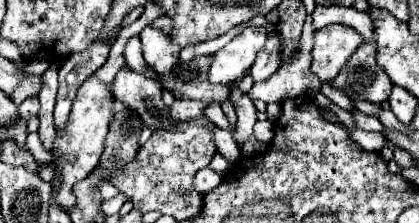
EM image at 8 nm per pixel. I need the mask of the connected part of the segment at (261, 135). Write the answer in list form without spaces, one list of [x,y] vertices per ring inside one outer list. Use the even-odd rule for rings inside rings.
[[[264,120],[264,122],[256,122],[254,124],[254,138],[258,142],[264,142],[268,144],[272,140],[272,134],[274,134],[274,126],[270,120]]]

